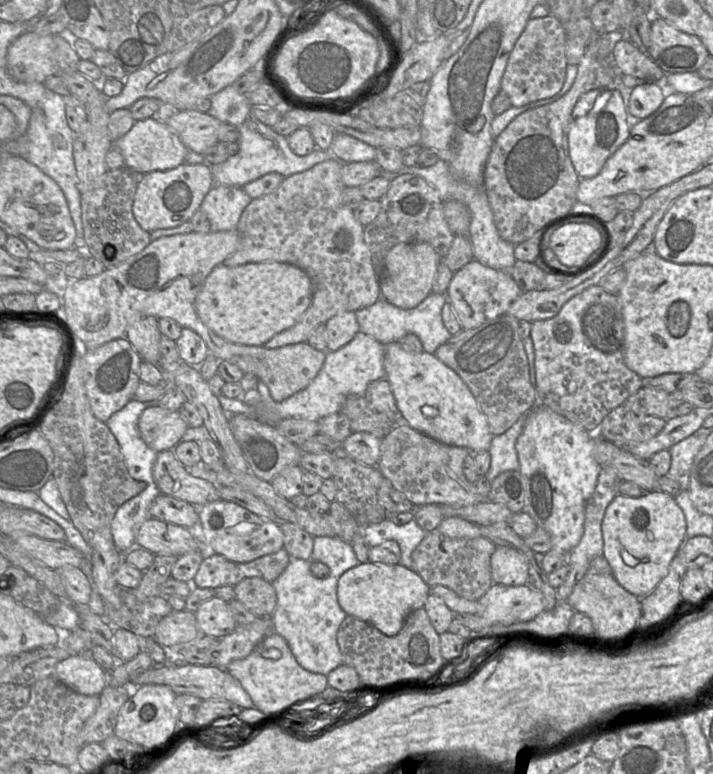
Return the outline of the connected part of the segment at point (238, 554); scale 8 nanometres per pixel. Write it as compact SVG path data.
M217 500L199 508L199 532L203 547L209 553L225 557L236 563L248 563L273 554L284 546L283 533L277 520L262 518L240 505Z

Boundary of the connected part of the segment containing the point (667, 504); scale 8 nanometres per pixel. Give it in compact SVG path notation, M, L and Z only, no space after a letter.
M653 490L638 498L617 494L605 511L602 535L603 556L608 561L614 578L629 593L644 598L653 592L668 574L670 564L678 555L686 537L686 519L675 497L665 492Z

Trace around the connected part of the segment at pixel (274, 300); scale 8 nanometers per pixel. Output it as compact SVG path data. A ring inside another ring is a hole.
M260 262L228 267L221 263L205 279L195 299L195 309L201 321L225 340L235 344L263 346L276 334L294 326L310 306L312 297L313 285L309 275L293 264Z

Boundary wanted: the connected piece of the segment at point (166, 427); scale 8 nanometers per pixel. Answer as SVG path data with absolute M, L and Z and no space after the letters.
M157 405L146 408L138 419L142 439L157 453L174 450L188 428L179 411Z

